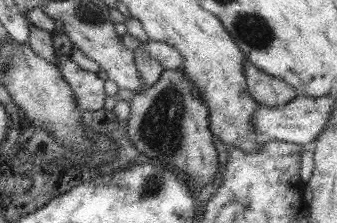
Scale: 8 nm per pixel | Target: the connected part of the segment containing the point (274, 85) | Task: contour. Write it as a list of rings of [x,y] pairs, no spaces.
[[[247,59],[242,63],[242,71],[248,84],[249,94],[257,105],[282,107],[292,101],[297,93],[282,79],[266,75]]]

